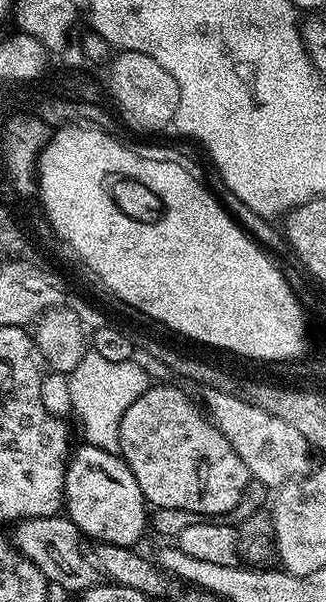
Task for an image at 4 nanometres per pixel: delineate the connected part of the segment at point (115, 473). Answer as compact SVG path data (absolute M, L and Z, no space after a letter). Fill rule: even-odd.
M88 443L82 449L74 448L65 470L65 503L63 506L67 516L82 530L88 531L92 525L109 525L113 529L133 529L137 537L145 533L137 516L147 502L139 491L139 483L135 483L135 475L131 475L131 467L127 467L125 458L103 451Z

